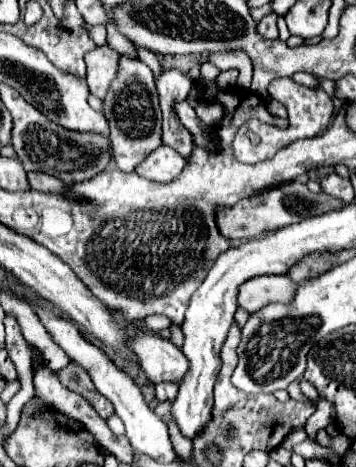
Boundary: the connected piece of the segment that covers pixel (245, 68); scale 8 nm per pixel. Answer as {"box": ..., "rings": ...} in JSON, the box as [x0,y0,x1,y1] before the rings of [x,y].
{"box":[209,52,253,90],"rings":[[[241,52],[213,54],[213,56],[209,56],[209,62],[213,62],[219,70],[239,68],[239,88],[241,90],[249,90],[253,68],[251,68],[251,60],[247,58],[247,54],[241,54]]]}

